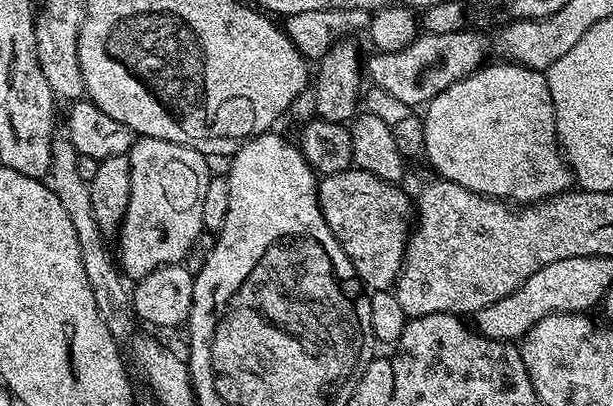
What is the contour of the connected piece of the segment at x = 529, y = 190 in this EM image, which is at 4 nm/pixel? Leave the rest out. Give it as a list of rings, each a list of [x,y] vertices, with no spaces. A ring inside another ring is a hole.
[[[513,63],[501,64],[483,65],[472,75],[440,91],[440,95],[425,106],[422,145],[431,167],[441,180],[460,183],[460,187],[468,187],[468,191],[476,191],[485,197],[509,199],[514,203],[533,203],[567,192],[572,185],[572,174],[558,143],[554,104],[545,72]]]

